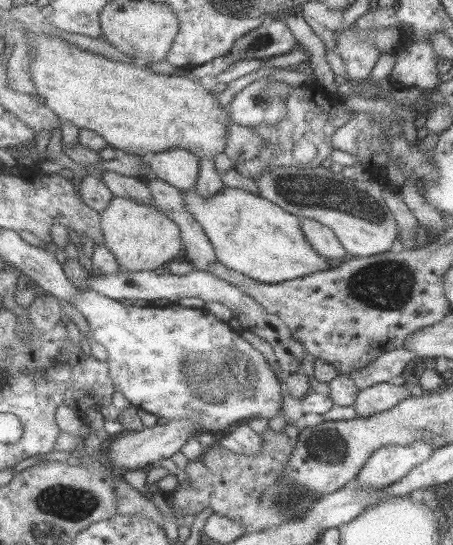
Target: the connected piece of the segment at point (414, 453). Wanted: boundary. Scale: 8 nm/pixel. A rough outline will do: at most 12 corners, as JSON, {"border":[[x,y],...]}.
{"border":[[423,439],[385,445],[370,454],[354,480],[386,488],[428,459]]}

